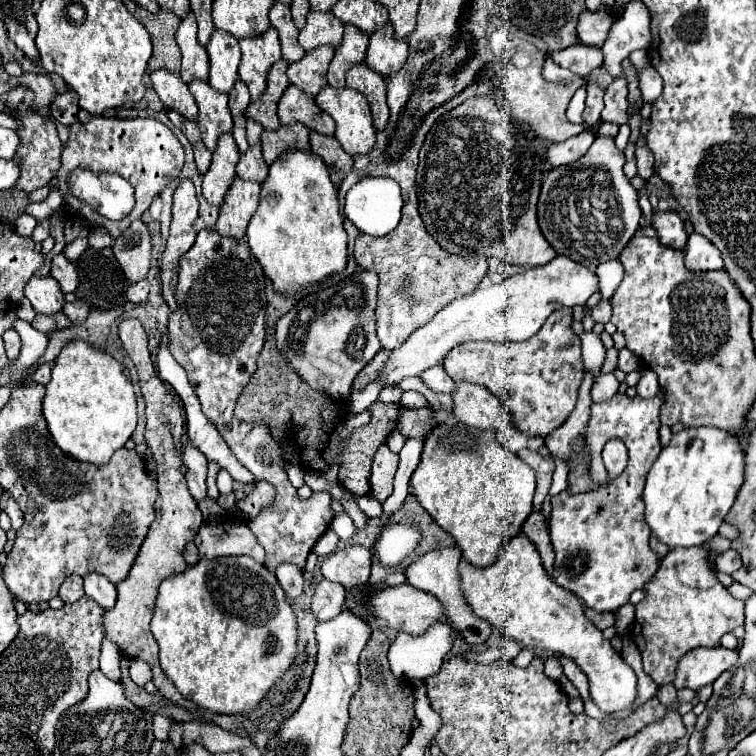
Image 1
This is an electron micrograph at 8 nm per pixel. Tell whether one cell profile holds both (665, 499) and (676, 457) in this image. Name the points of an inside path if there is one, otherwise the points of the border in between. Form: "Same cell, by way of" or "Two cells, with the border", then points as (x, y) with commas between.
Same cell, by way of (677, 478)

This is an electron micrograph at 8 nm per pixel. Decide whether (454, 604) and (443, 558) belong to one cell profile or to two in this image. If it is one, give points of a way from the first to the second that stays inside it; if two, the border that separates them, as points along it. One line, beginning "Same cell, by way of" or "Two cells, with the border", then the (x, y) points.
Same cell, by way of (446, 581)

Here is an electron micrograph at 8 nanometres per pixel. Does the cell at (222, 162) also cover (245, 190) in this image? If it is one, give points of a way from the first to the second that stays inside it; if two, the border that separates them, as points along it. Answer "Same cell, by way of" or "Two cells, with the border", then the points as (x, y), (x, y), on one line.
Two cells, with the border (220, 206), (223, 204), (225, 195), (227, 194), (227, 191), (229, 190), (229, 187), (231, 186), (231, 183), (233, 182), (233, 179), (236, 176)

